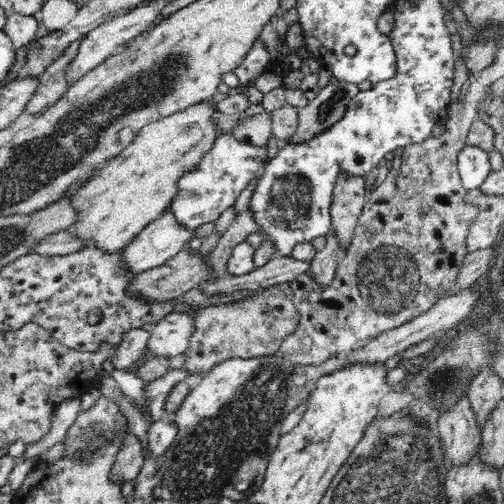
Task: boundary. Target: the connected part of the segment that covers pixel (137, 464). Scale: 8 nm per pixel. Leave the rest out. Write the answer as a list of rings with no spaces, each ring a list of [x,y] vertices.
[[[132,433],[125,436],[122,448],[119,448],[116,454],[116,462],[112,466],[110,479],[114,483],[122,483],[135,480],[139,475],[144,464],[145,443]]]

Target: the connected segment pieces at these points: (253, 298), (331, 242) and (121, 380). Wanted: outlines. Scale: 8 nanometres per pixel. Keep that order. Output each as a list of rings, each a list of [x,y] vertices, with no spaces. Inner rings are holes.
[[[289,283],[257,291],[235,303],[220,303],[196,309],[194,332],[188,340],[186,362],[182,369],[188,373],[207,373],[214,366],[234,358],[248,360],[278,354],[282,339],[294,332],[300,313],[293,303]]]
[[[330,231],[327,234],[324,248],[314,255],[308,270],[320,288],[326,288],[332,284],[332,280],[336,276],[337,264],[342,256],[337,236],[333,231]]]
[[[143,352],[138,358],[138,364],[134,364],[132,372],[126,369],[114,369],[111,372],[104,371],[103,377],[112,377],[112,379],[117,381],[117,385],[123,393],[135,400],[141,408],[144,408],[146,406],[146,386],[148,386],[148,381],[144,381],[140,375],[136,374],[138,374],[138,368],[146,365],[150,360],[151,356],[147,356]]]

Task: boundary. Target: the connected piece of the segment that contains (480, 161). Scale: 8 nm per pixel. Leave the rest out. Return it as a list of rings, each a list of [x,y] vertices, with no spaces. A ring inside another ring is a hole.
[[[466,146],[460,151],[457,158],[457,167],[462,185],[468,191],[478,189],[492,171],[488,152],[478,146]]]

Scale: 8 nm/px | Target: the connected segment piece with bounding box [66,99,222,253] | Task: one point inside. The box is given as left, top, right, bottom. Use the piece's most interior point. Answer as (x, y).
(116, 202)

